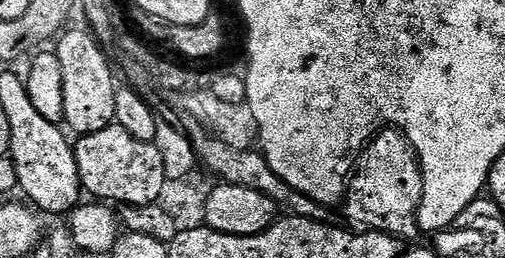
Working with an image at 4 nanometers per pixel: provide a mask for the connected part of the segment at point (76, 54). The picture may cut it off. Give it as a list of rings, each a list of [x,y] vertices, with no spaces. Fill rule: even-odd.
[[[85,30],[68,32],[66,31],[56,41],[56,44],[58,44],[55,44],[59,66],[63,66],[64,123],[69,124],[70,129],[68,128],[68,131],[70,133],[77,132],[78,137],[90,136],[92,132],[103,130],[116,121],[115,98],[119,84],[118,81],[113,81],[113,72],[109,69],[109,60],[105,57],[104,50],[96,44],[98,41]]]

